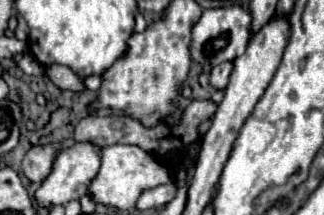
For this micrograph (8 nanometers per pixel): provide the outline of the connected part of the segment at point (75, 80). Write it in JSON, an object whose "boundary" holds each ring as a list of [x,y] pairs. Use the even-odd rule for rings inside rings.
{"boundary":[[[50,65],[50,67],[46,67],[46,75],[50,77],[50,81],[56,85],[56,87],[60,87],[62,91],[76,91],[76,93],[80,93],[80,91],[84,91],[86,87],[84,87],[84,81],[72,71],[72,69],[66,69],[64,65]]]}

